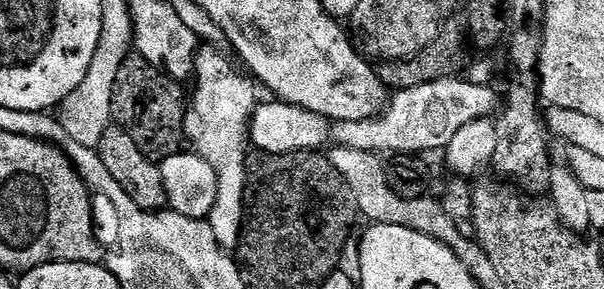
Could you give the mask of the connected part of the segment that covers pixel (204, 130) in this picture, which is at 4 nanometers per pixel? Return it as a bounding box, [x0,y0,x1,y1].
[184,48,256,251]

